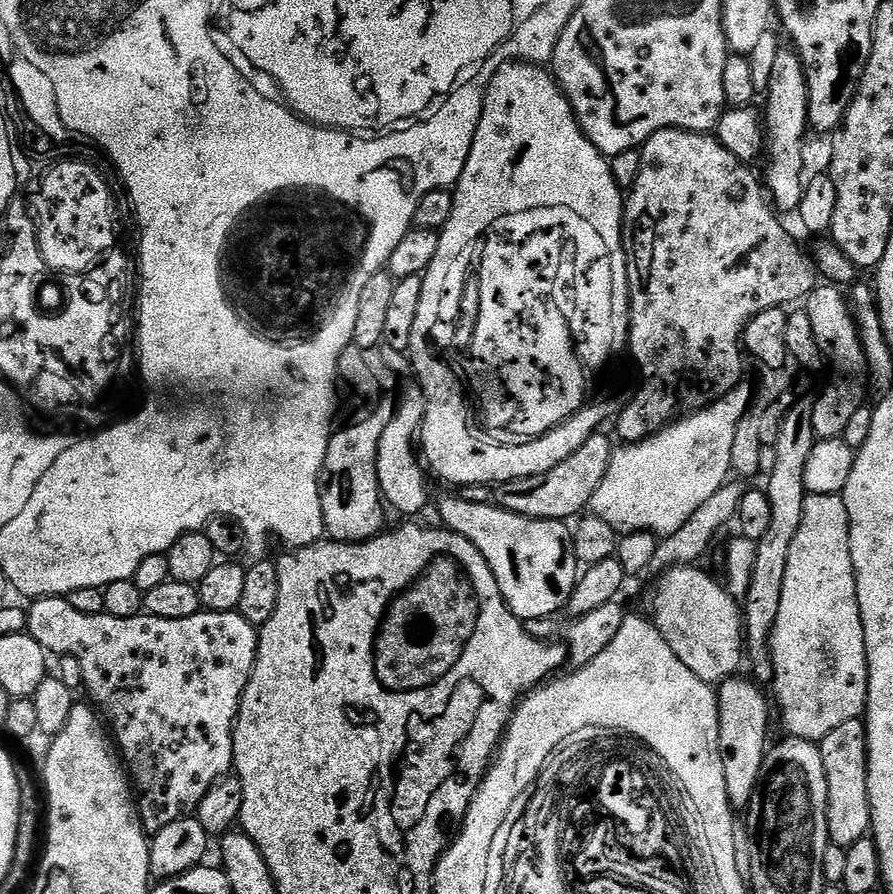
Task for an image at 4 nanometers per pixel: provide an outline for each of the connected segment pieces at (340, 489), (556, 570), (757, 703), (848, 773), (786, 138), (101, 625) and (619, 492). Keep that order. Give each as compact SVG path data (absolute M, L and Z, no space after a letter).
M384 400L361 424L352 424L341 432L340 429L333 431L332 441L328 444L320 490L324 530L333 540L372 540L385 531L386 505L378 486L376 451L393 411L393 401Z
M456 495L441 502L439 523L449 533L473 544L486 558L498 582L498 590L502 590L502 598L520 620L544 620L567 605L582 565L572 546L573 529L565 521L526 518L495 503L466 502Z
M729 678L719 685L718 742L722 750L722 771L726 774L726 794L733 809L747 809L754 790L760 784L764 753L770 747L768 740L768 700L755 679Z
M863 719L842 722L842 726L830 730L818 744L822 754L822 766L826 770L826 822L831 843L847 850L864 836L872 826L870 794L868 793L868 729Z
M779 47L770 80L764 93L766 106L762 108L765 124L765 151L767 158L764 182L775 207L781 212L795 213L801 204L804 185L804 134L808 132L809 88L804 64L793 47Z
M41 596L31 601L32 608L27 609L28 627L27 635L33 636L36 641L49 653L57 652L60 656L73 656L80 667L80 676L84 679L84 688L88 691L87 699L98 709L99 715L106 721L114 743L126 765L126 771L134 781L134 792L138 797L140 820L144 824L144 831L155 834L162 830L162 826L170 826L170 822L178 822L191 817L197 806L206 798L206 794L219 780L224 779L233 771L234 765L234 726L236 715L242 702L242 694L252 677L252 671L256 665L256 651L258 650L258 628L235 612L205 612L200 611L190 618L154 618L147 614L141 614L132 618L118 618L107 614L91 616L80 608L72 605L71 599L63 596Z
M737 384L709 408L703 408L701 412L693 412L675 424L669 424L655 436L639 440L636 444L617 447L606 470L606 478L602 478L602 486L594 490L591 515L602 518L602 522L610 522L610 526L614 526L614 530L621 534L652 532L657 538L665 538L682 529L686 520L729 479L735 431L754 400L753 389L748 389L746 384Z

